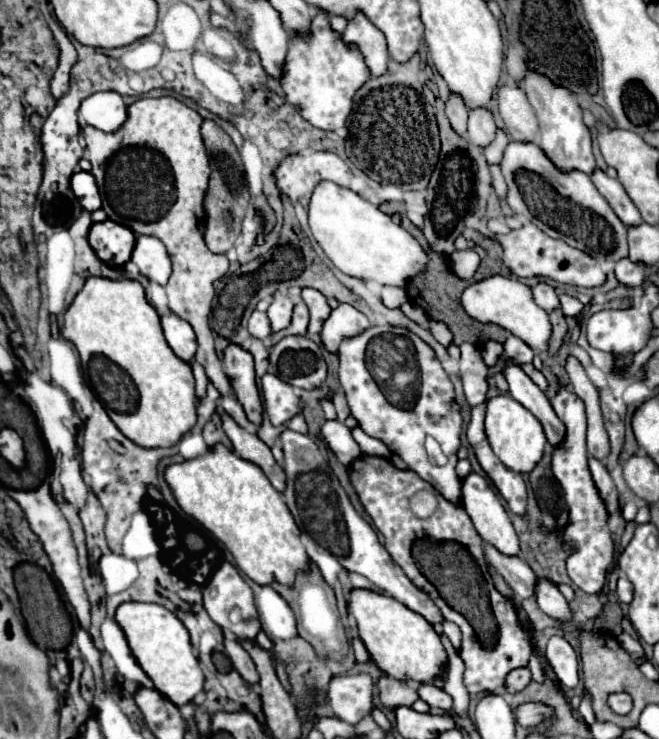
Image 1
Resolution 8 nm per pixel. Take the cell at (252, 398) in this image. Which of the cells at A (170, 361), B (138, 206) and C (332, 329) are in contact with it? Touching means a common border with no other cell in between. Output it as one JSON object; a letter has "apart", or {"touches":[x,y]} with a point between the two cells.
{"A":"apart","B":{"touches":[225,373]},"C":"apart"}

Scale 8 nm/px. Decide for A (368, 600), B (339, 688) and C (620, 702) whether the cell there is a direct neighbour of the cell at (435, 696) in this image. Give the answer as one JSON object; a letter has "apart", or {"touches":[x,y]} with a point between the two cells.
{"A":{"touches":[423,682]},"B":"apart","C":"apart"}

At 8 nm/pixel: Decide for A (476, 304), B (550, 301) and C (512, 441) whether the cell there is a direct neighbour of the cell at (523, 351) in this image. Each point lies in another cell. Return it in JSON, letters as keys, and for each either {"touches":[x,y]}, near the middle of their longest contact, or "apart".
{"A":{"touches":[523,341]},"B":"apart","C":"apart"}

